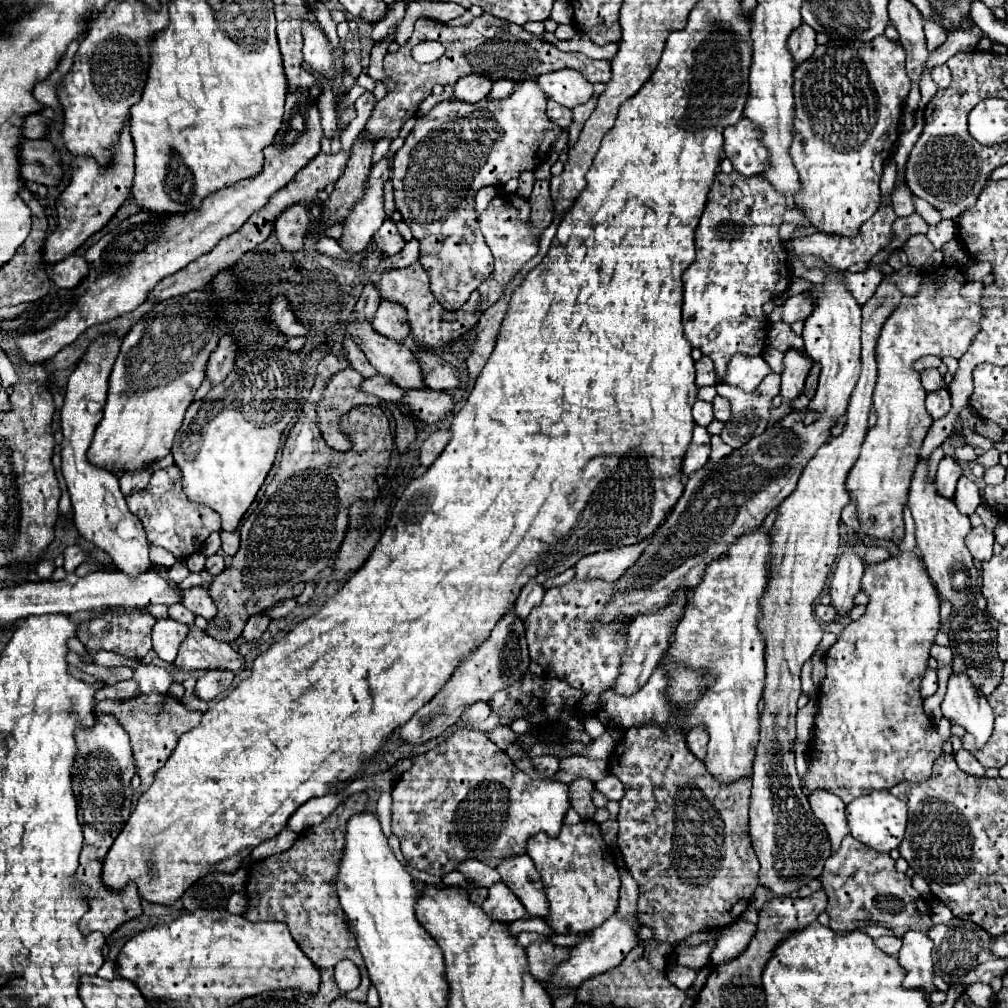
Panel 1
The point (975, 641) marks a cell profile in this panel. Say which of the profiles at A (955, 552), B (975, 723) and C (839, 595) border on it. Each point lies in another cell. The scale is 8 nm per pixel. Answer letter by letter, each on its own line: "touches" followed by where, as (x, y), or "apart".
A: touches (963, 607)
B: touches (971, 682)
C: apart

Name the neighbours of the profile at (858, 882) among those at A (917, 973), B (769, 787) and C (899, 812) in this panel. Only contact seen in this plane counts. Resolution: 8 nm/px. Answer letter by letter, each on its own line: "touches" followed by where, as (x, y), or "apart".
A: touches (915, 929)
B: touches (823, 864)
C: touches (866, 844)

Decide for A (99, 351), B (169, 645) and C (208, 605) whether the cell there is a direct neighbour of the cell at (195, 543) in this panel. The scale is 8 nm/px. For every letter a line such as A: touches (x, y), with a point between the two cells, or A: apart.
A: touches (138, 519)
B: apart
C: apart

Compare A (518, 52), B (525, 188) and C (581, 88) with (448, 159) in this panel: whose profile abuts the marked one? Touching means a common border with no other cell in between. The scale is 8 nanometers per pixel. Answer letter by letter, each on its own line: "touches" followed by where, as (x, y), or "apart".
A: touches (526, 79)
B: touches (523, 171)
C: touches (541, 89)

